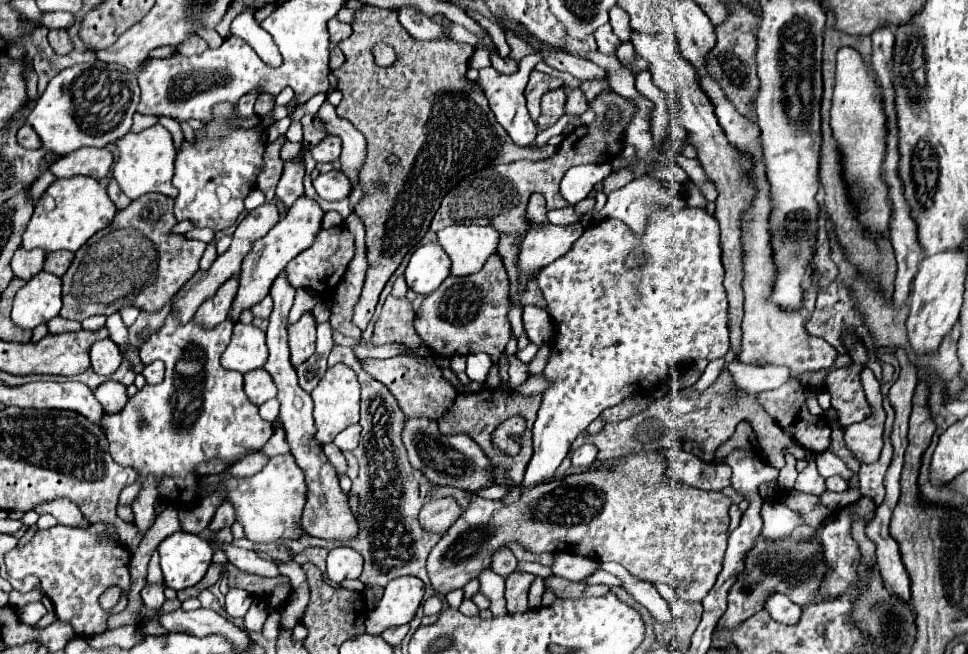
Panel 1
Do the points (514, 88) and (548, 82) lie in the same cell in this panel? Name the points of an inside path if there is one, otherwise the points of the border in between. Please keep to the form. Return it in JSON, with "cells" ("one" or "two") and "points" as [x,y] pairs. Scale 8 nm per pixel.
{"cells":"two","points":[[534,69],[529,75],[525,97],[529,115],[535,121]]}

